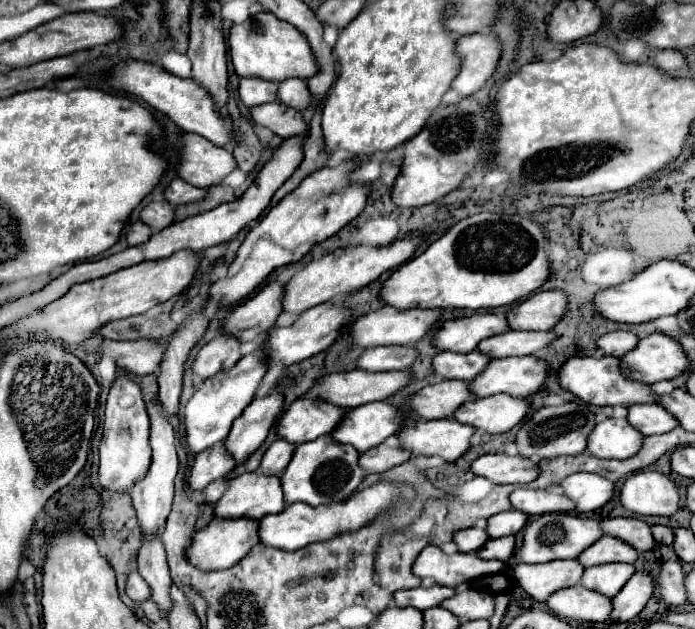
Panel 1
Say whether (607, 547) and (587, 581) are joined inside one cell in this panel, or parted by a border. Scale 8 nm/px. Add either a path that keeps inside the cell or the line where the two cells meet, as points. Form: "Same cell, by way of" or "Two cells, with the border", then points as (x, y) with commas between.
Two cells, with the border (585, 568), (593, 567), (594, 565), (617, 562), (635, 564)

